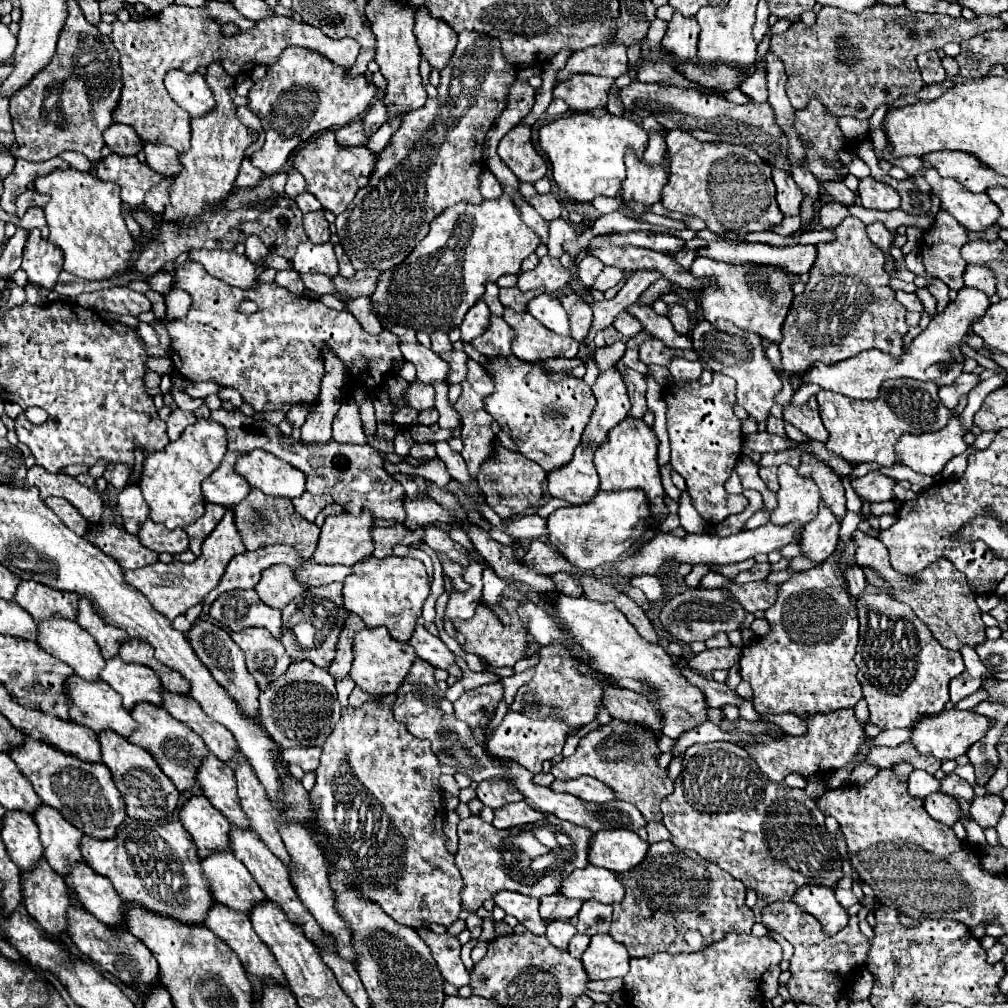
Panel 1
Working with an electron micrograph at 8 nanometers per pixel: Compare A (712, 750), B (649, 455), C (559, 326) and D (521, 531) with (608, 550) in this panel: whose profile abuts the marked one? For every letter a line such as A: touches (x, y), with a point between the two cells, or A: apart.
A: apart
B: touches (633, 489)
C: apart
D: touches (546, 529)

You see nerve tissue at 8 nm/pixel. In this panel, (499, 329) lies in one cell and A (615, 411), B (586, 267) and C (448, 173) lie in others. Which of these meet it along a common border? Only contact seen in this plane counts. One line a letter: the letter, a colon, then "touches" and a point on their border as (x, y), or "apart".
A: apart
B: apart
C: apart

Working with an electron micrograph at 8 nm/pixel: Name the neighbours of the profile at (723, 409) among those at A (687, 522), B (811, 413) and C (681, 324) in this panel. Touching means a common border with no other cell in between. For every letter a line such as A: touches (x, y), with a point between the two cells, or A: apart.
A: touches (694, 506)
B: apart
C: apart

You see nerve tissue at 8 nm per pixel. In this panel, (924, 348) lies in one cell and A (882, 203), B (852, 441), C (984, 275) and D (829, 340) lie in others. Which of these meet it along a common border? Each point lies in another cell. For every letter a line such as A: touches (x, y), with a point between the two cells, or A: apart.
A: apart
B: touches (879, 387)
C: touches (978, 289)
D: touches (848, 357)

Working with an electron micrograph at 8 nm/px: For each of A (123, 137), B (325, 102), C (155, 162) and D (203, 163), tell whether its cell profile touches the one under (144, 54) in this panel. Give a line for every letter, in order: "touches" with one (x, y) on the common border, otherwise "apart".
A: touches (133, 128)
B: touches (311, 50)
C: touches (163, 144)
D: touches (223, 69)

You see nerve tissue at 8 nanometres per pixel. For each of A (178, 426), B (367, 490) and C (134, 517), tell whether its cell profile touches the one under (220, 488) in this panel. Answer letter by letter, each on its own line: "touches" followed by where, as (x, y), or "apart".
A: apart
B: touches (236, 450)
C: apart

